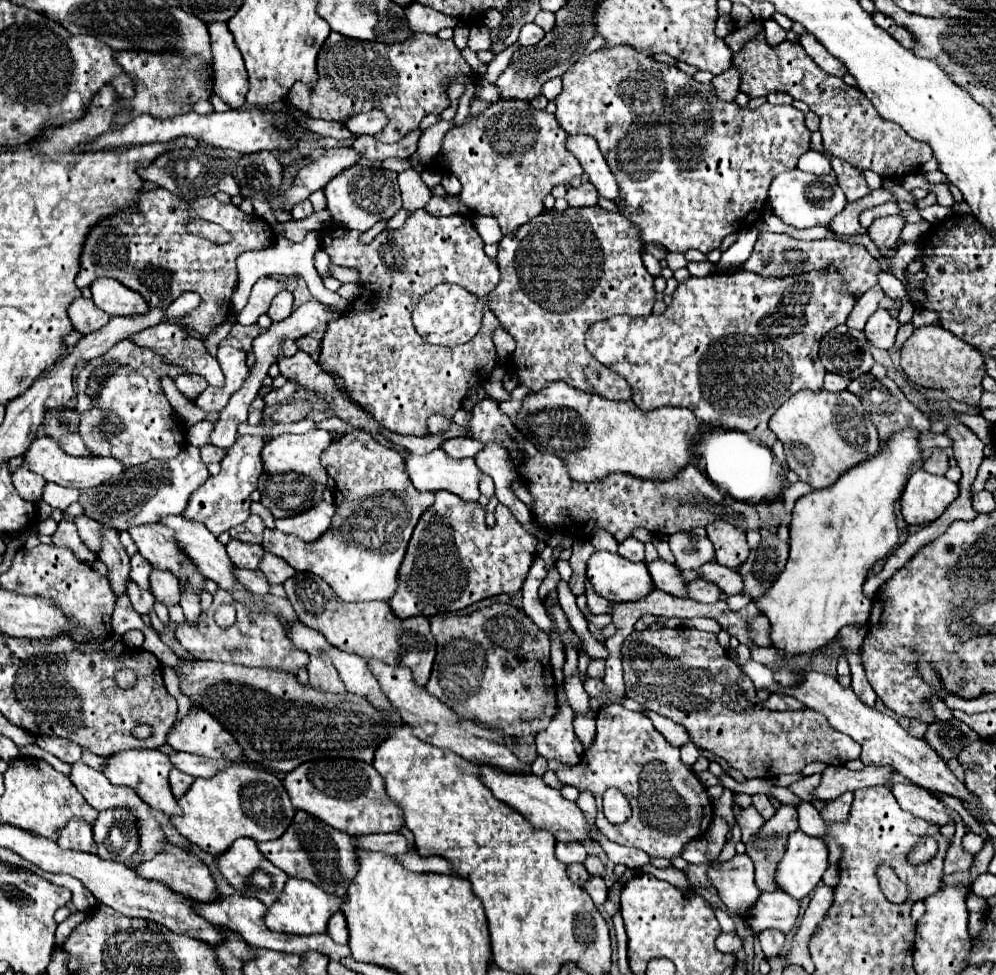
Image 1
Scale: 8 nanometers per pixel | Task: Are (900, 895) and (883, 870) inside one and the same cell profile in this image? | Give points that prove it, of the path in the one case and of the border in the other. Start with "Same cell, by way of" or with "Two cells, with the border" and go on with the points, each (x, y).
Same cell, by way of (896, 883)

